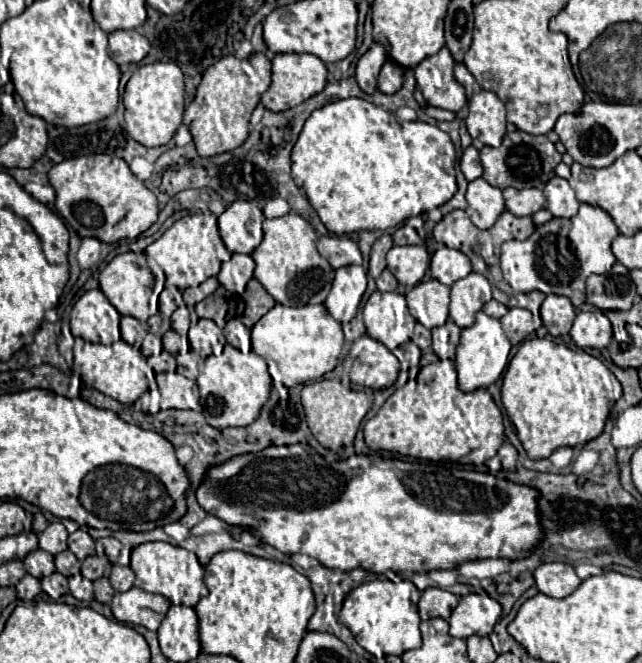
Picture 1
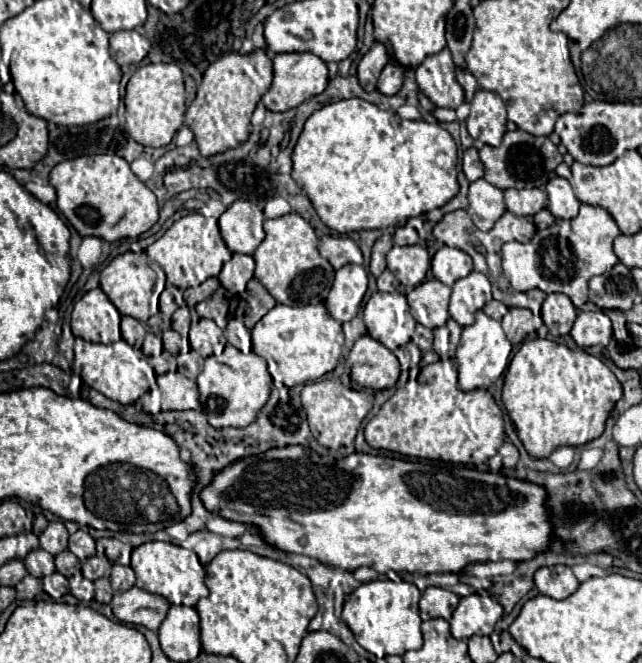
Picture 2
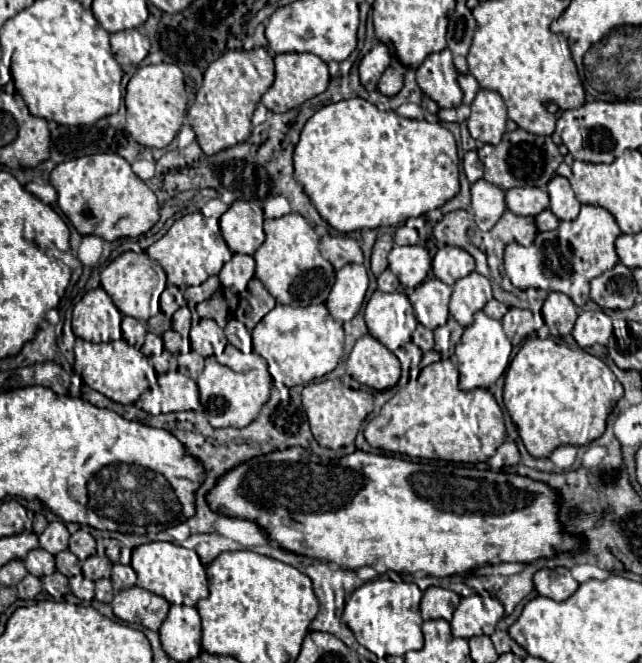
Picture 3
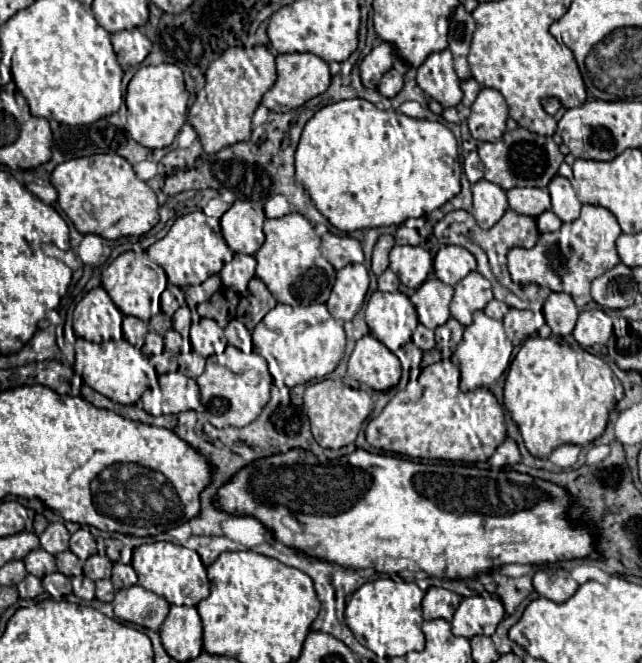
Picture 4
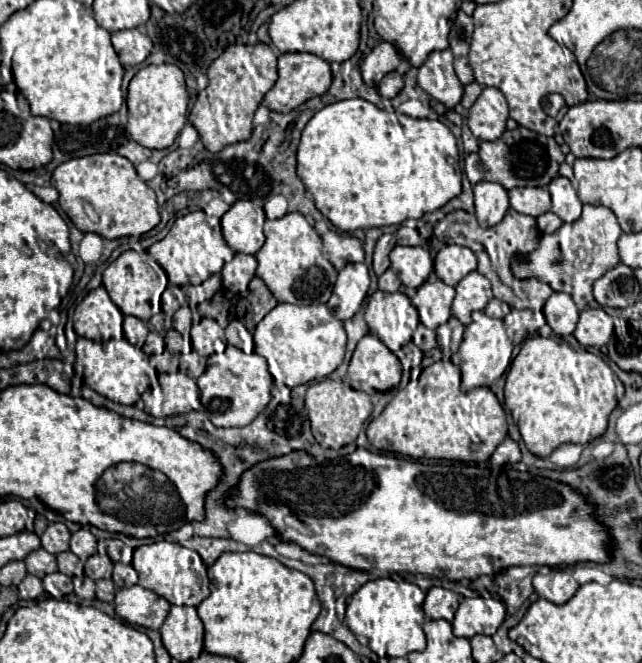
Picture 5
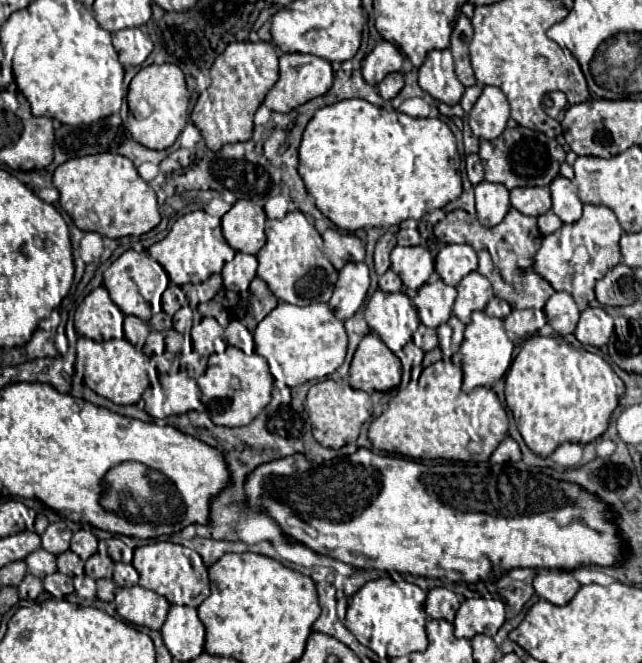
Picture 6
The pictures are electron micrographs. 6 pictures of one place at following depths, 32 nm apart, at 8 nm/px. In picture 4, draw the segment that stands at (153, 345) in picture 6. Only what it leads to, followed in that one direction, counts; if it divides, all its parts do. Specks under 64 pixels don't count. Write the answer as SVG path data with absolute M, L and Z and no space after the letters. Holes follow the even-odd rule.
M150 332L150 334L146 336L146 344L144 344L142 352L144 352L144 354L148 354L148 356L152 356L152 354L160 354L162 350L164 350L162 336L158 336L156 332Z

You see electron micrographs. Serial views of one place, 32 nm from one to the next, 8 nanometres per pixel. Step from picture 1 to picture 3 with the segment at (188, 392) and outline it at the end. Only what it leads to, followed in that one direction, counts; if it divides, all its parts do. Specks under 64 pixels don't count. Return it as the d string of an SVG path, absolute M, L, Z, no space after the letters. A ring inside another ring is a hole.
M158 376L158 384L162 390L162 412L182 412L182 410L198 410L200 408L200 394L198 384L184 376L184 382L178 376Z

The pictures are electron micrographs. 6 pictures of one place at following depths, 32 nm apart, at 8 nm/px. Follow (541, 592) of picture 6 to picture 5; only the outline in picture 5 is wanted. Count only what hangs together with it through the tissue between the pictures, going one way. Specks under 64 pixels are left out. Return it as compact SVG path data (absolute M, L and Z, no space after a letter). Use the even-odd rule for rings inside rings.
M554 568L554 570L542 570L534 576L534 590L540 598L546 598L554 604L566 604L580 584L572 578L570 570Z

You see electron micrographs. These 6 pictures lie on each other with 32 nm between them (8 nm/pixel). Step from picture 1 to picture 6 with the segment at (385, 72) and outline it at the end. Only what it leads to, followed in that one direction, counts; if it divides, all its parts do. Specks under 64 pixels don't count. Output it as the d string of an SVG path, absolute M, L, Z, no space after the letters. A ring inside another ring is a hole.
M392 72L392 74L388 74L388 76L378 84L378 90L380 90L380 96L382 96L384 100L392 100L392 98L398 96L398 92L402 90L402 86L404 86L402 74L400 74L400 72Z

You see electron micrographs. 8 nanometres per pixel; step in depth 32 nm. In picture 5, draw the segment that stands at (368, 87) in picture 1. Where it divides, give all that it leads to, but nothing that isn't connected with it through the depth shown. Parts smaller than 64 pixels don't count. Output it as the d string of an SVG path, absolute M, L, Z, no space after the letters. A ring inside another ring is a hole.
M380 42L360 64L362 80L366 82L366 86L378 86L388 72L394 72L400 66L400 62L402 56L398 54L398 50L388 42Z

